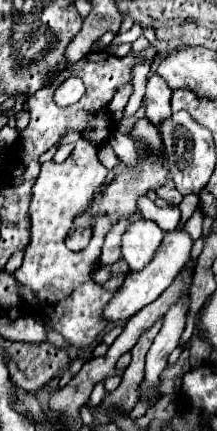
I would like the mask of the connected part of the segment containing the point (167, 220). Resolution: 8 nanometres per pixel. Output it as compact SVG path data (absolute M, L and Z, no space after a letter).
M162 208L161 229L164 231L173 231L180 222L180 208Z

